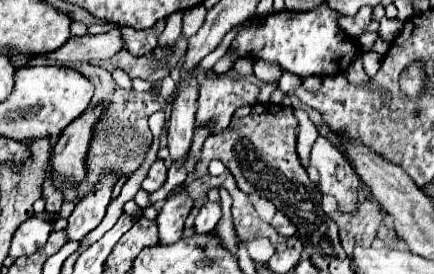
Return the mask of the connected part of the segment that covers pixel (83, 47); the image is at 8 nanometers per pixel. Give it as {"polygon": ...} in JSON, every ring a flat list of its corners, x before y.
{"polygon":[[112,28,106,34,100,36,82,36,82,38,70,38,62,48,50,54,36,56,34,64,52,64,62,66,64,62,76,62,76,60,108,60,114,54,124,50,124,40,120,28]]}

